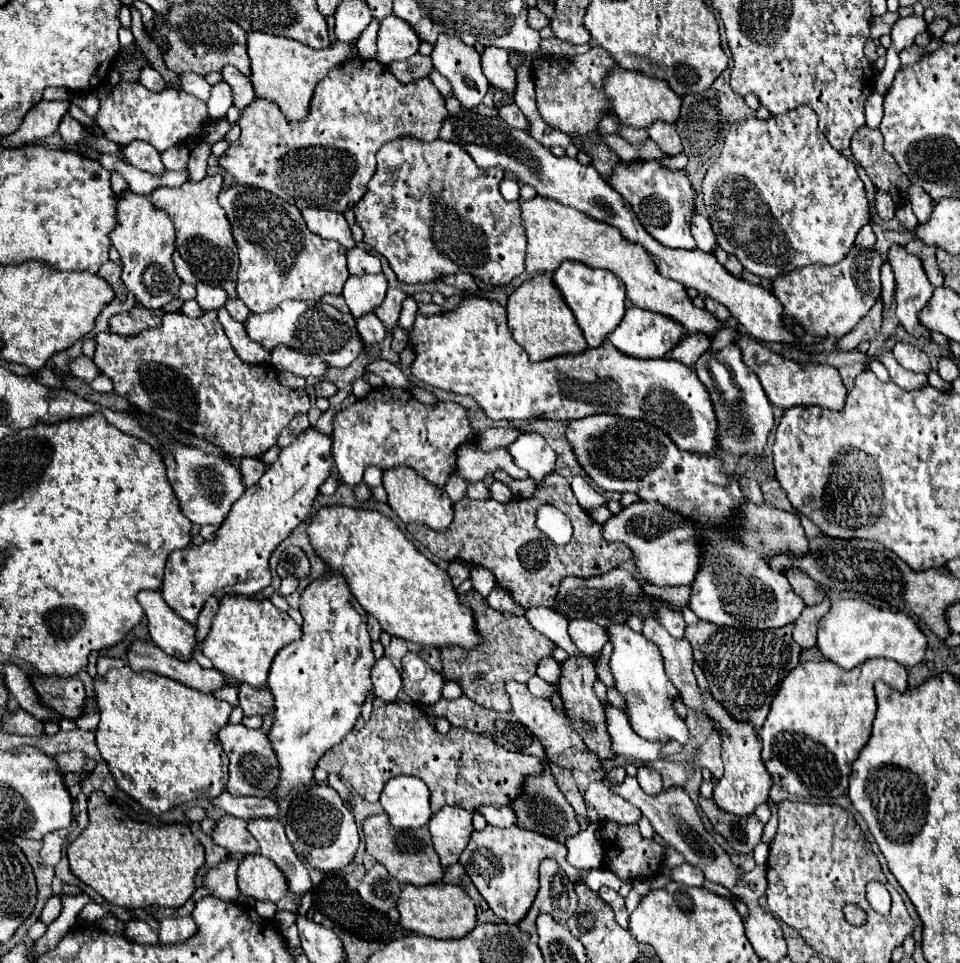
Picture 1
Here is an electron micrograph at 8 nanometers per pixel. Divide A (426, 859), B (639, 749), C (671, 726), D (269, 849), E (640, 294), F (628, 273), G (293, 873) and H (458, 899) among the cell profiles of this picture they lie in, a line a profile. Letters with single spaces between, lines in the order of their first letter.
A
B
C
D G
E F
H

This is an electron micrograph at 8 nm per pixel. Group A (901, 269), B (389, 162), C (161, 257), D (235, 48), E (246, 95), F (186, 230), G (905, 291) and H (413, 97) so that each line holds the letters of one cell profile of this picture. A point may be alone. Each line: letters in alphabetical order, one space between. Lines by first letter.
A G
B
C
D
E
F
H

